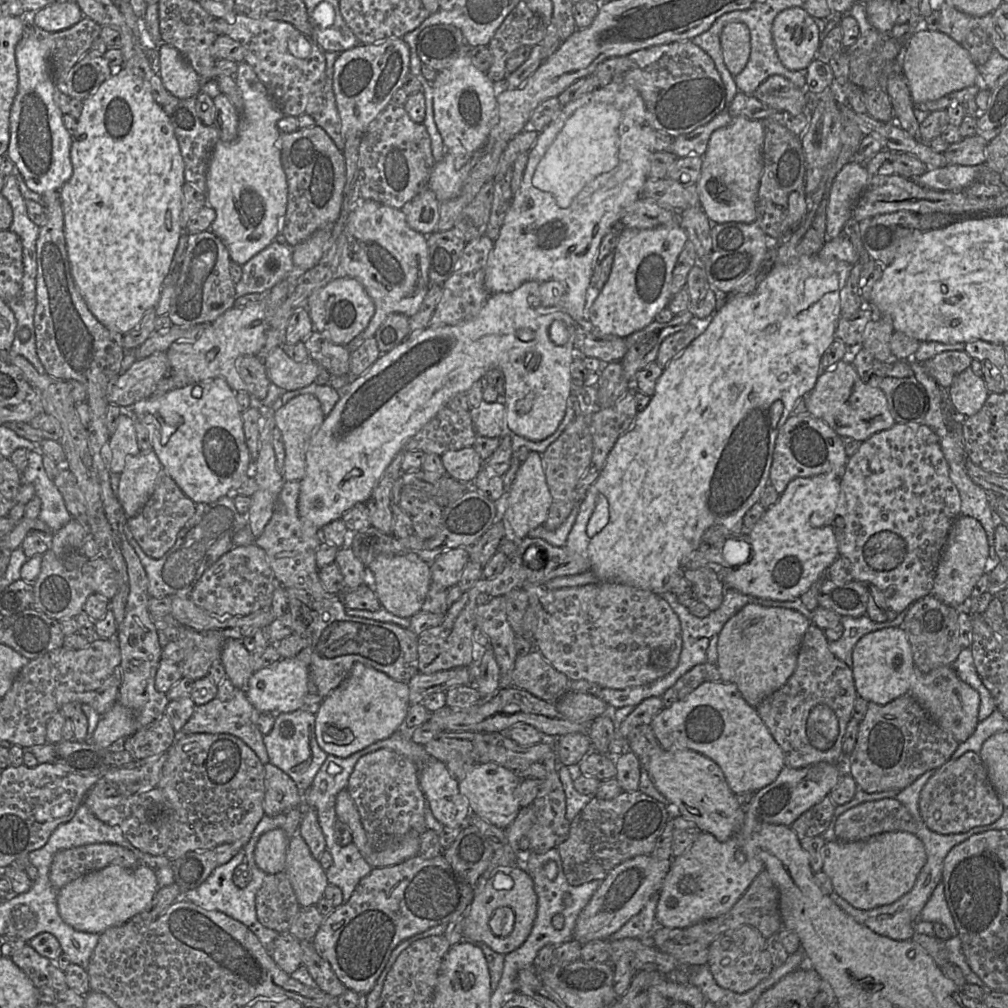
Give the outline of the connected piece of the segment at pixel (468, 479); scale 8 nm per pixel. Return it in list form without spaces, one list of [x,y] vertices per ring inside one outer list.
[[[474,447],[449,450],[441,455],[441,460],[447,475],[466,484],[472,484],[484,466]]]

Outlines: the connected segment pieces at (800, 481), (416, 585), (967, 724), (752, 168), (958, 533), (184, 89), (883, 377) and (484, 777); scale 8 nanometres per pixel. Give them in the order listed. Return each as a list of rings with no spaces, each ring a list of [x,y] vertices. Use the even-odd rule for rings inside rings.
[[[834,474],[795,478],[778,501],[767,508],[749,531],[750,559],[728,570],[719,571],[726,589],[756,598],[789,601],[800,598],[814,583],[827,577],[827,570],[840,557],[835,518],[843,518],[841,479]]]
[[[380,554],[367,566],[367,571],[376,596],[387,611],[402,618],[411,618],[421,611],[432,582],[430,563],[416,554]]]
[[[952,665],[939,666],[929,672],[922,672],[915,666],[909,693],[959,743],[967,740],[975,731],[979,723],[980,695],[976,689],[959,678]]]
[[[744,116],[733,118],[729,125],[712,133],[708,148],[702,156],[700,178],[696,183],[700,206],[709,220],[717,224],[726,222],[749,224],[757,220],[764,136],[763,122]]]
[[[960,515],[953,522],[936,569],[931,595],[958,611],[972,597],[972,592],[984,573],[989,573],[989,543],[981,523],[971,516]]]
[[[162,43],[158,47],[159,76],[165,89],[178,99],[188,99],[201,92],[201,78],[173,46]]]
[[[890,361],[887,371],[872,375],[867,383],[884,392],[896,423],[923,423],[929,408],[929,398],[915,377],[909,361]]]
[[[495,762],[476,764],[459,782],[459,789],[469,802],[472,814],[476,814],[493,825],[506,830],[517,818],[521,806],[515,797],[515,791],[522,779],[513,770]]]

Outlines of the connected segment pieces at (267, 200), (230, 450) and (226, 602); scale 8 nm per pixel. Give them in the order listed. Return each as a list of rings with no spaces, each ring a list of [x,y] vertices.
[[[240,62],[234,78],[243,99],[238,135],[232,142],[219,140],[214,146],[206,175],[206,197],[207,205],[216,213],[210,231],[224,243],[230,259],[242,266],[269,246],[280,233],[281,222],[287,210],[288,185],[281,162],[279,141],[281,132],[277,127],[277,122],[284,117],[284,114],[275,105],[266,87],[249,64]]]
[[[214,378],[175,388],[159,397],[149,397],[133,404],[131,414],[142,422],[151,434],[153,450],[163,470],[195,504],[212,503],[232,495],[248,476],[252,462],[245,441],[242,412],[234,392],[223,378]]]
[[[251,544],[233,547],[210,566],[194,586],[189,598],[215,617],[246,616],[271,607],[277,585],[265,551]]]

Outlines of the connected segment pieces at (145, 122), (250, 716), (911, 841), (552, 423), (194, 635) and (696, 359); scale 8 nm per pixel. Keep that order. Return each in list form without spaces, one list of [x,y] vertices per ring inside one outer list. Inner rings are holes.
[[[124,67],[117,68],[115,71],[112,71],[111,74],[112,75],[100,85],[100,87],[94,94],[92,94],[91,96],[89,96],[83,101],[82,112],[80,117],[77,119],[76,132],[73,135],[71,150],[70,150],[70,159],[72,163],[73,173],[71,178],[60,189],[60,199],[61,199],[62,209],[64,214],[64,236],[66,241],[66,250],[68,254],[68,260],[70,263],[71,274],[74,279],[75,285],[78,291],[80,292],[82,298],[84,299],[88,309],[95,316],[95,318],[109,330],[125,335],[129,331],[134,329],[134,327],[141,321],[144,314],[147,311],[156,308],[158,301],[160,299],[160,294],[163,287],[164,279],[172,270],[172,259],[174,257],[174,253],[178,246],[179,239],[183,232],[183,229],[180,225],[180,218],[181,218],[181,211],[182,211],[182,187],[185,183],[185,178],[184,178],[184,161],[180,152],[179,144],[175,137],[174,130],[170,123],[170,120],[166,115],[166,113],[164,112],[163,107],[156,103],[150,90],[145,87],[143,81],[139,77],[137,77],[130,69],[126,69]]]
[[[236,688],[231,699],[221,701],[217,697],[206,704],[196,705],[190,719],[178,732],[178,735],[194,733],[230,734],[241,739],[258,756],[263,765],[269,763],[269,756],[264,744],[263,735],[256,726],[260,713],[249,702],[245,689]]]
[[[890,831],[873,835],[858,841],[834,840],[824,845],[822,870],[831,879],[834,891],[852,906],[869,910],[891,904],[909,892],[927,861],[925,846],[914,833]]]
[[[537,281],[524,282],[519,288],[511,292],[498,292],[490,294],[486,303],[478,315],[468,321],[457,325],[446,325],[440,327],[427,327],[420,332],[414,332],[393,350],[381,356],[375,361],[370,369],[359,377],[354,378],[347,389],[341,393],[339,401],[336,403],[329,415],[325,416],[324,421],[314,433],[306,451],[306,475],[300,481],[300,493],[298,498],[298,514],[304,523],[310,523],[318,531],[328,523],[341,519],[343,513],[356,505],[357,503],[366,503],[370,498],[374,488],[378,484],[385,469],[390,465],[398,452],[416,435],[457,393],[467,392],[472,385],[483,379],[492,369],[500,369],[505,377],[505,406],[506,406],[506,430],[531,441],[542,441],[551,436],[563,420],[567,408],[567,401],[572,392],[571,383],[571,364],[576,356],[575,351],[575,332],[576,323],[565,309],[555,305],[544,307],[540,304],[539,295],[540,283]],[[534,295],[532,300],[535,304],[532,306],[528,302],[528,297]],[[555,320],[561,321],[568,330],[568,341],[564,345],[556,345],[549,337],[549,327]]]
[[[179,626],[177,641],[184,650],[184,657],[178,663],[182,676],[192,680],[207,676],[213,662],[220,660],[226,639],[220,633],[198,632]]]
[[[817,254],[810,256],[802,256],[798,261],[792,264],[775,264],[767,276],[757,286],[756,290],[748,295],[727,295],[720,304],[718,309],[714,312],[712,317],[703,324],[700,334],[680,353],[678,356],[673,358],[669,364],[663,369],[661,376],[659,377],[654,394],[651,396],[651,400],[646,408],[637,413],[635,420],[631,427],[623,433],[614,444],[610,451],[603,468],[600,470],[599,476],[596,481],[589,487],[585,498],[580,504],[579,513],[575,519],[575,522],[571,528],[570,533],[567,536],[565,547],[584,558],[587,558],[590,563],[590,570],[592,571],[598,581],[613,582],[619,584],[626,584],[639,589],[648,590],[655,594],[662,595],[666,592],[672,591],[672,588],[678,583],[681,576],[684,576],[685,563],[687,559],[698,550],[703,534],[713,526],[722,526],[732,536],[740,536],[744,533],[744,521],[743,518],[747,511],[757,502],[760,501],[762,492],[769,484],[770,469],[773,460],[773,452],[775,447],[775,441],[779,433],[780,428],[787,421],[787,419],[793,415],[792,411],[799,399],[806,397],[815,387],[817,379],[822,372],[821,370],[821,359],[833,343],[835,338],[835,331],[837,322],[841,317],[841,302],[840,292],[845,286],[846,280],[849,276],[850,271],[854,265],[841,260],[825,261],[821,260]]]

